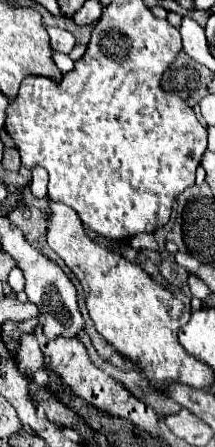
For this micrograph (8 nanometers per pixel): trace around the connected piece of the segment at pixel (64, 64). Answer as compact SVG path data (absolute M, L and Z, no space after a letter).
M54 52L54 62L56 62L56 66L62 70L62 74L68 74L72 68L74 68L74 62L72 62L72 58L70 56L66 56L66 54L62 54L62 52Z

